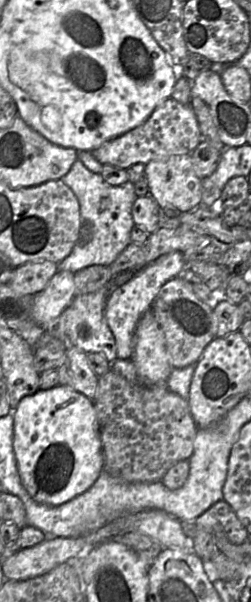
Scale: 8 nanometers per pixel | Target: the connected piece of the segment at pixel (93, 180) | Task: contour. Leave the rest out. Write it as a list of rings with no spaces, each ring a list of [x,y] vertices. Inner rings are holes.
[[[77,159],[62,181],[71,188],[80,204],[82,218],[82,239],[71,253],[58,264],[59,270],[73,273],[92,265],[110,266],[119,254],[130,244],[131,232],[135,225],[132,206],[136,199],[133,184],[113,186],[107,183],[100,173],[90,171]],[[84,231],[88,237],[83,239]]]

